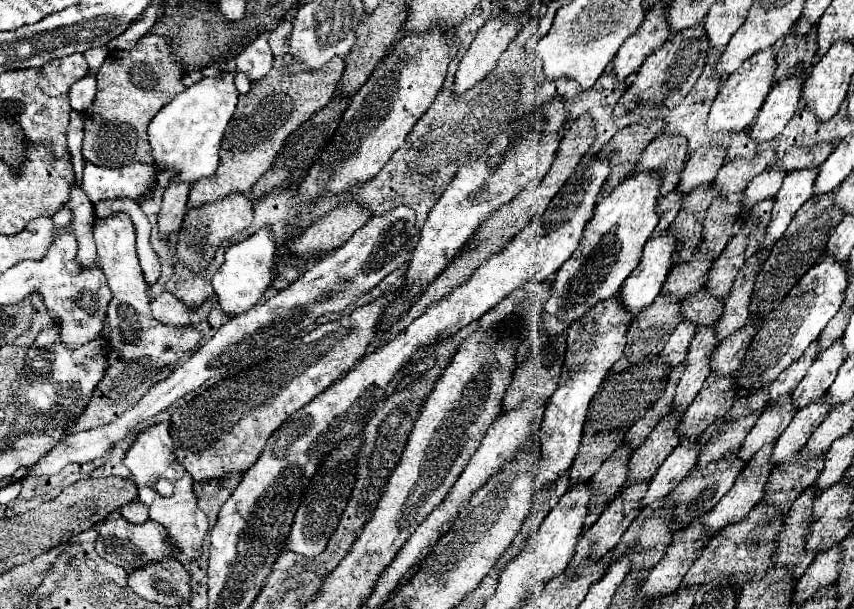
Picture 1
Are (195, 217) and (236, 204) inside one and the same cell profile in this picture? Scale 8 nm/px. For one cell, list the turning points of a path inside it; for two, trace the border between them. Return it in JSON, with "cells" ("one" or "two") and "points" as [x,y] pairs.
{"cells":"one","points":[[233,214]]}

